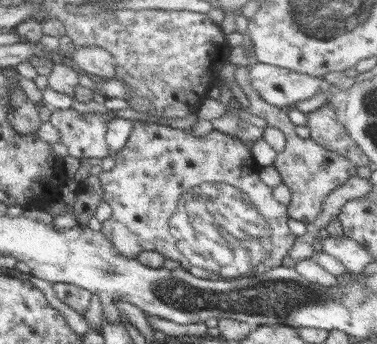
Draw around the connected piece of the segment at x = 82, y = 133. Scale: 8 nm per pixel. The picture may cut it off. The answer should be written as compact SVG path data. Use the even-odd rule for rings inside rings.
M73 108L53 110L49 116L50 124L58 133L58 142L66 146L70 157L76 159L102 159L113 155L104 139L106 125L112 115L102 113L79 113Z

